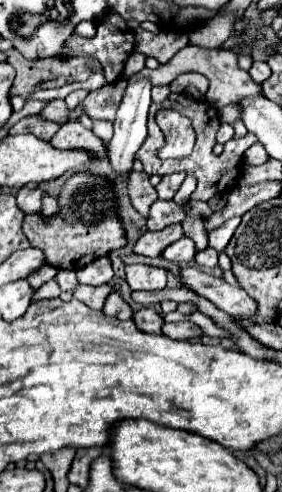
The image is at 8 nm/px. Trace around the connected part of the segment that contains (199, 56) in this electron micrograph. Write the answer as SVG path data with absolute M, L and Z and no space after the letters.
M186 45L184 49L180 49L166 65L160 65L158 69L142 69L140 73L132 75L128 79L128 83L132 83L132 79L152 79L152 85L168 85L170 81L174 81L180 73L188 73L188 71L196 71L196 73L202 73L208 77L210 81L210 91L206 93L206 99L208 103L212 103L214 107L222 109L224 105L228 103L240 103L240 99L246 99L246 97L260 97L260 87L252 77L250 73L242 71L236 63L236 55L228 49L222 49L222 47L216 47L216 49L204 49L204 47L196 47L196 45Z

